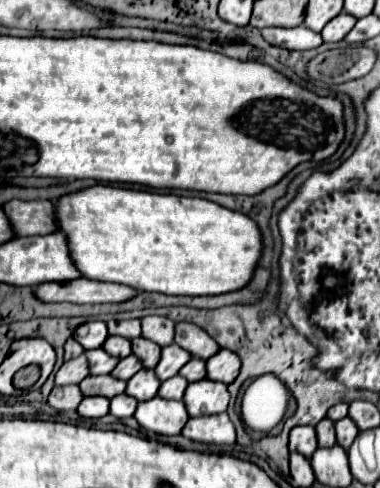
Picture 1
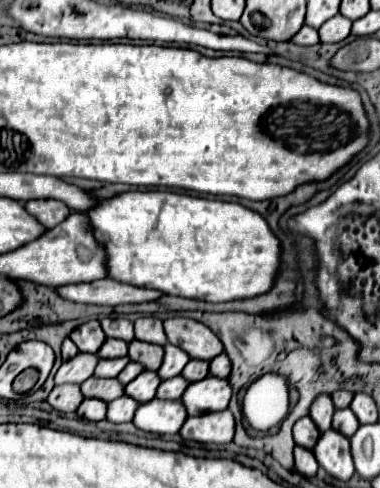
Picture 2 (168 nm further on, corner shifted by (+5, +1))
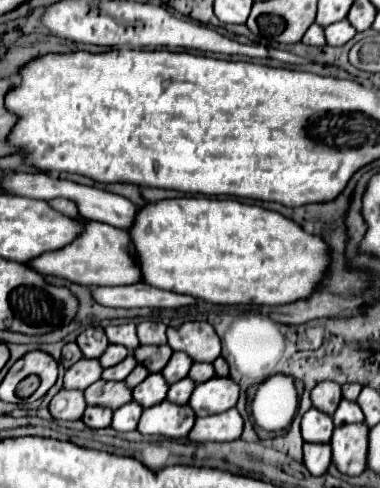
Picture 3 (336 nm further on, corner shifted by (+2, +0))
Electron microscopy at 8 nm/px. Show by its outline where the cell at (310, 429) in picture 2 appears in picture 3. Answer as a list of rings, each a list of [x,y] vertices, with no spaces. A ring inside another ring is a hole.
[[[310,408],[302,416],[302,438],[304,442],[314,442],[314,444],[328,444],[332,436],[334,424],[332,418],[316,408]]]

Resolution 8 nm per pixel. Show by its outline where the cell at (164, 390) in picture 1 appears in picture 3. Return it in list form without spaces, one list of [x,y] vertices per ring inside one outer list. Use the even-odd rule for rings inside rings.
[[[184,378],[184,380],[180,380],[180,382],[176,382],[176,384],[170,386],[166,400],[174,402],[174,404],[188,404],[194,386],[196,386],[196,384],[194,384],[190,378]]]

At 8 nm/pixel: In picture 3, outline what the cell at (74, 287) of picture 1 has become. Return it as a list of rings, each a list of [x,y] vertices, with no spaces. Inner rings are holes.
[[[144,282],[128,286],[98,286],[92,288],[92,298],[96,298],[96,302],[100,302],[102,306],[112,308],[182,308],[196,302],[196,298],[192,296],[158,290]]]

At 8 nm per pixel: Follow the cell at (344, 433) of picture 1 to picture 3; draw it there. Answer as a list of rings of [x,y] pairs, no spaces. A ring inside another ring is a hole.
[[[342,400],[338,410],[332,416],[334,426],[344,426],[344,424],[360,424],[364,420],[364,414],[360,410],[360,406],[356,402],[350,400]]]

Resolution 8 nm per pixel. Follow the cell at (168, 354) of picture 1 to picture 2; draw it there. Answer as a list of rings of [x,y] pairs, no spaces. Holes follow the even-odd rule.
[[[165,345],[165,359],[163,359],[163,365],[159,367],[157,375],[161,379],[171,379],[183,371],[187,361],[189,361],[189,355],[185,351],[181,351],[179,347],[173,347],[173,345]]]

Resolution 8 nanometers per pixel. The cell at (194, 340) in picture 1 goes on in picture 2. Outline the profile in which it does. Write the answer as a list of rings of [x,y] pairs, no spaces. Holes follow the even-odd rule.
[[[171,317],[163,321],[163,327],[169,343],[181,347],[191,359],[211,361],[219,353],[223,353],[223,343],[219,341],[219,337],[201,321]]]

